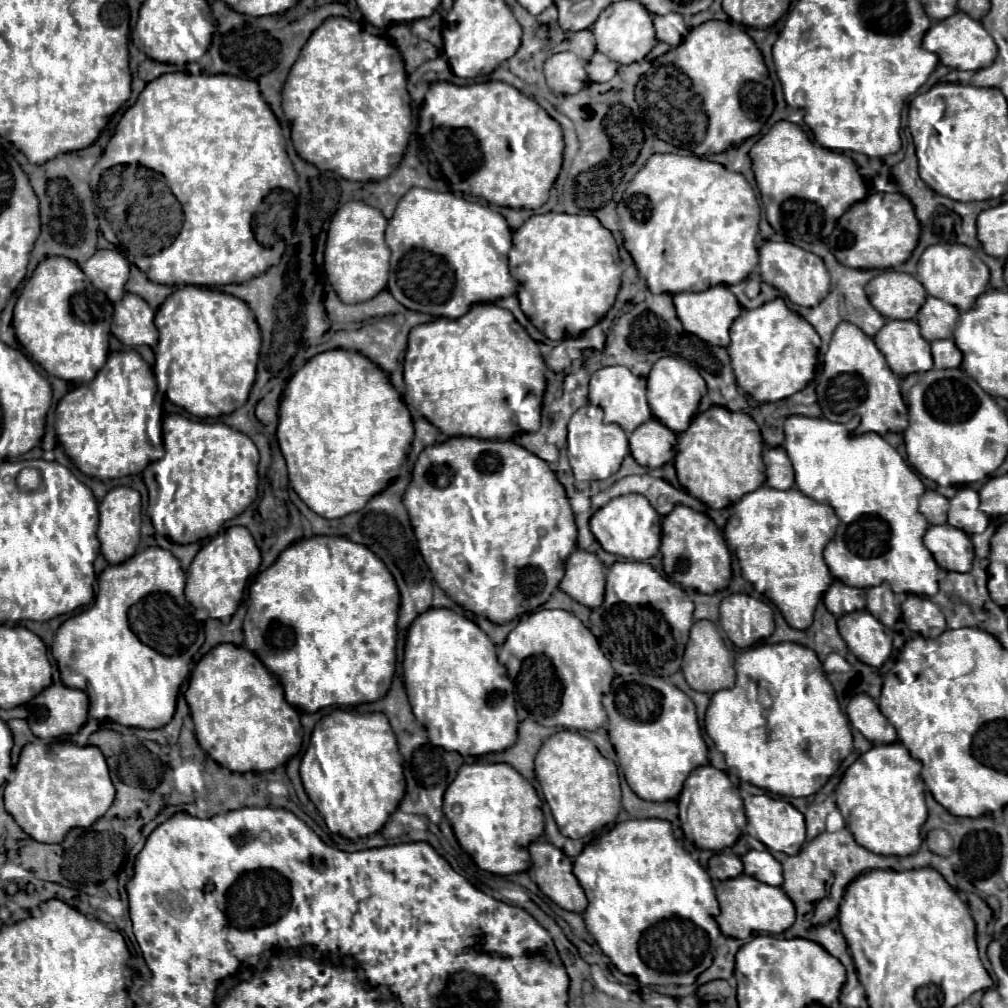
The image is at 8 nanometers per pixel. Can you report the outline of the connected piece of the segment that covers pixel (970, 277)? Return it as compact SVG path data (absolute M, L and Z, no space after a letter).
M933 244L919 258L917 280L921 280L929 296L953 304L959 312L967 312L973 308L977 296L987 290L989 268L981 262L977 252L965 244Z

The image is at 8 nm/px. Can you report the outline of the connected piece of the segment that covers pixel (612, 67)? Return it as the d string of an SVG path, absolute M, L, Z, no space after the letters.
M595 52L593 58L587 62L587 74L589 74L589 82L607 82L617 74L619 64L609 60L605 54Z

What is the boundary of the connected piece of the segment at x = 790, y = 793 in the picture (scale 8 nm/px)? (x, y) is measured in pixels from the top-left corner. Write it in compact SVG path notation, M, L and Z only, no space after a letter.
M795 642L759 644L759 646L753 646L753 648L749 648L749 650L745 650L745 652L741 652L737 656L735 670L737 670L735 686L715 692L713 698L711 698L711 704L707 708L707 716L705 716L705 730L713 738L717 750L723 752L727 766L735 768L737 776L743 782L749 782L749 784L753 784L757 788L763 788L763 790L771 792L771 794L779 794L779 796L787 796L787 798L799 798L799 796L811 796L811 794L819 792L825 786L825 782L835 774L835 770L841 766L841 762L851 754L851 750L853 750L853 736L851 736L849 720L847 720L847 716L839 708L835 690L833 690L831 682L827 682L827 678L825 678L825 672L823 672L823 666L821 666L817 654L811 648L805 648L805 646L795 644Z

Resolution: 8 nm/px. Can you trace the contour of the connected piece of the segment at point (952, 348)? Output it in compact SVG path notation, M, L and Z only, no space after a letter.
M953 340L931 342L931 352L933 352L935 368L959 368L961 366L961 352Z

